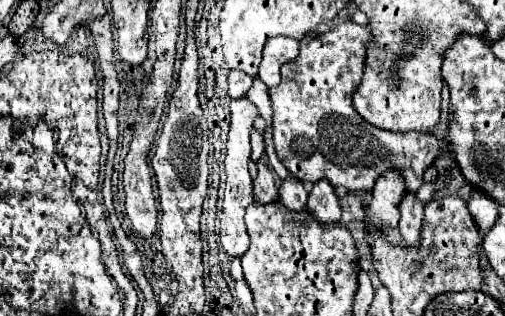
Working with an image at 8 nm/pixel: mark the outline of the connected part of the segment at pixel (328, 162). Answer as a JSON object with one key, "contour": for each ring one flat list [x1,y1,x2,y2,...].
{"contour":[[352,20,334,26,326,34,320,36,306,36,300,42,300,54,292,62,282,66,282,82,268,90,274,110,274,148,282,164,290,170,292,176,308,182,318,182,326,178,334,188,342,186,346,190,370,190,374,180,386,172,386,168,398,168,406,180,408,190,418,190,422,174,426,168,440,156,440,140,432,134,418,134,418,132,388,132,380,130,368,122,354,110,352,94,360,86,362,70,366,64,366,46,372,42,372,34,368,26,354,24]]}

